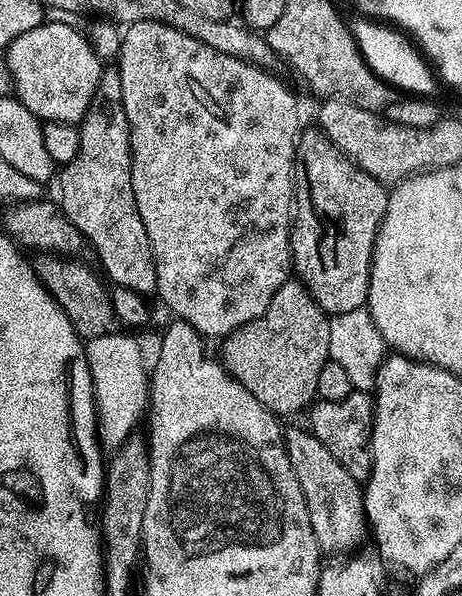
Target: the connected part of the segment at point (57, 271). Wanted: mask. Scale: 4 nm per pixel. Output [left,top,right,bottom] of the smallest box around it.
[31,252,119,340]

